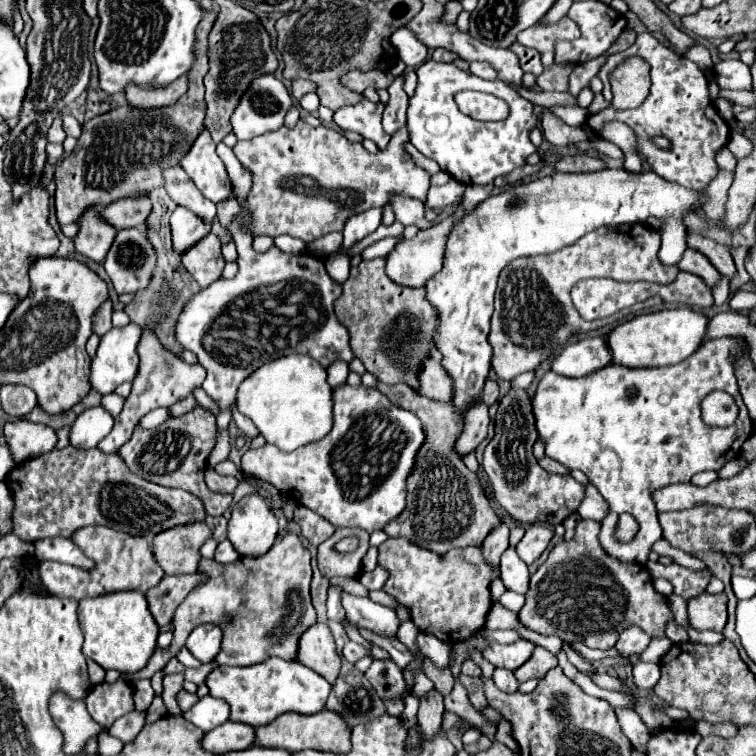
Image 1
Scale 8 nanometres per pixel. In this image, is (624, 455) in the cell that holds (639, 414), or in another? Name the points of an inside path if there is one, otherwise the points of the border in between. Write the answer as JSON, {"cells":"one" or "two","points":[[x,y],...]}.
{"cells":"one","points":[[618,431]]}

